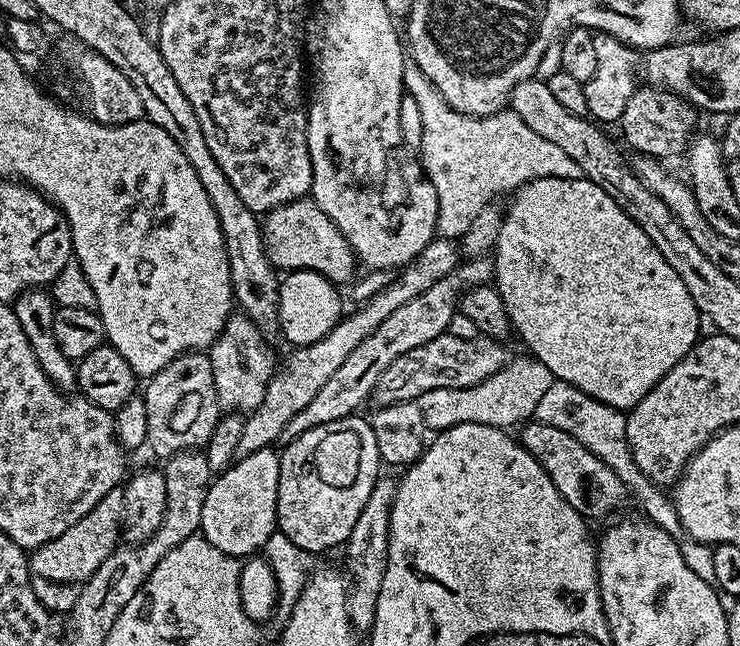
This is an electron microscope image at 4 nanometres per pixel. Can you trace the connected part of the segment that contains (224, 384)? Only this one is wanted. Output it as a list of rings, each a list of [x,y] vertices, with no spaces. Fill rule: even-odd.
[[[233,314],[224,323],[220,337],[212,343],[210,355],[214,370],[214,390],[221,409],[228,414],[249,414],[262,402],[266,386],[272,381],[274,364],[264,345],[257,323],[247,314]]]

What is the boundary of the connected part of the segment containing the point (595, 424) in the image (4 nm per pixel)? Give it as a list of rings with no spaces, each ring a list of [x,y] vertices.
[[[555,379],[549,390],[546,390],[544,397],[538,402],[534,418],[546,425],[555,426],[558,430],[564,430],[578,439],[578,442],[586,446],[600,461],[606,462],[608,467],[614,470],[614,474],[617,474],[618,478],[621,479],[622,484],[626,486],[629,497],[632,497],[634,502],[636,500],[642,504],[643,515],[653,524],[671,534],[682,553],[682,558],[685,559],[686,566],[707,584],[713,586],[716,584],[713,547],[698,542],[685,530],[681,519],[678,518],[676,505],[672,503],[671,497],[659,485],[653,483],[648,476],[638,470],[638,464],[634,462],[626,438],[627,415],[623,411],[614,409],[612,406],[586,395],[584,391],[578,390],[570,383]]]

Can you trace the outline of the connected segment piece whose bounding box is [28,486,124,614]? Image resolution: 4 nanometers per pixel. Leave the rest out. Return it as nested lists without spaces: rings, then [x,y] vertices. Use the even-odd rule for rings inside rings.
[[[117,486],[98,501],[84,516],[66,530],[66,534],[58,534],[50,542],[35,549],[28,556],[28,573],[34,594],[38,602],[47,608],[49,613],[71,613],[74,602],[78,602],[78,594],[82,594],[82,586],[106,562],[110,553],[115,552],[122,536],[122,513],[124,510],[124,489]]]

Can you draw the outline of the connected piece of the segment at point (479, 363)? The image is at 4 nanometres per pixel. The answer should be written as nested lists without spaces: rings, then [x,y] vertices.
[[[447,334],[434,338],[433,341],[426,342],[422,346],[414,346],[414,350],[406,350],[402,358],[394,358],[390,366],[382,373],[382,378],[374,386],[370,397],[373,405],[385,408],[398,402],[419,401],[422,394],[430,390],[439,388],[479,388],[482,382],[486,382],[494,374],[505,371],[509,367],[508,352],[504,349],[505,345],[498,340],[492,340],[489,336],[475,336],[467,340],[466,338],[454,338]]]

